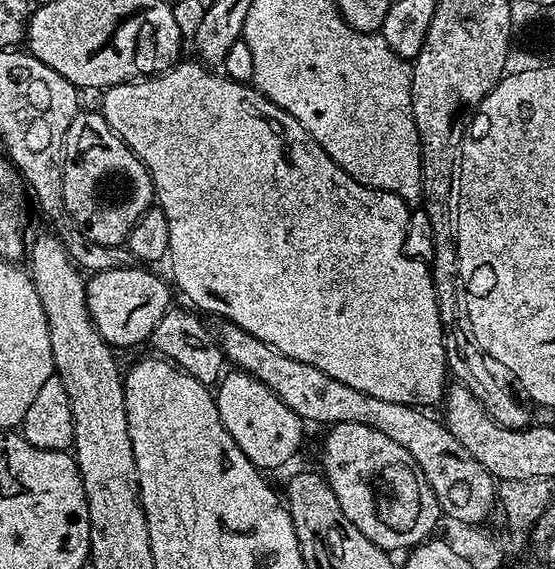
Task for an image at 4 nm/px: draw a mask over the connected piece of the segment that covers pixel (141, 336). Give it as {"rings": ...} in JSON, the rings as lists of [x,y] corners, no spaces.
{"rings":[[[146,266],[93,273],[86,280],[88,314],[104,342],[115,350],[130,348],[133,344],[145,345],[152,330],[156,330],[156,322],[171,307],[171,285],[167,284]]]}

